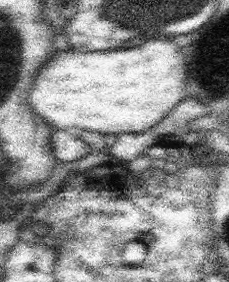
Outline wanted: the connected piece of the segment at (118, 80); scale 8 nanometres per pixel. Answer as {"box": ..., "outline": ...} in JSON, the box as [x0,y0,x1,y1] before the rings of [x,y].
{"box":[29,37,188,134],"outline":[[[168,37],[150,38],[148,42],[126,50],[118,48],[86,53],[58,50],[44,65],[44,70],[38,72],[38,78],[33,82],[34,90],[29,94],[29,103],[54,131],[76,127],[102,134],[139,133],[156,126],[187,97],[188,73],[184,51]]]}

